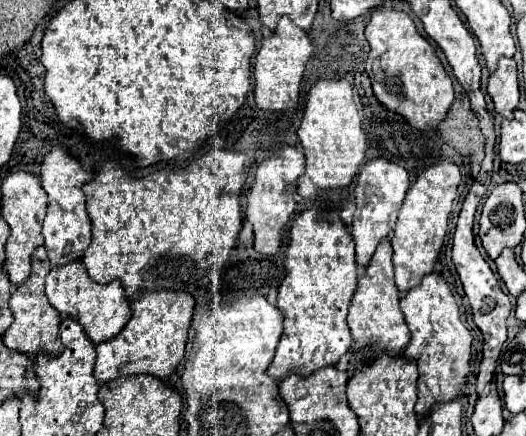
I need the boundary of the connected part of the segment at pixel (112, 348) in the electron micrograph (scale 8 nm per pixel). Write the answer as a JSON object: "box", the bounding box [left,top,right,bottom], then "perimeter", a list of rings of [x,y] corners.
{"box":[94,290,194,384],"perimeter":[[[158,290],[158,292],[140,294],[138,298],[132,300],[132,318],[124,326],[124,330],[116,338],[96,346],[98,358],[96,358],[96,366],[94,366],[94,378],[104,384],[104,382],[116,380],[120,376],[150,374],[150,376],[156,376],[166,382],[176,372],[178,362],[184,358],[184,346],[186,346],[186,336],[188,336],[192,314],[194,314],[194,298],[188,292],[170,292],[170,290],[160,292]]]}

